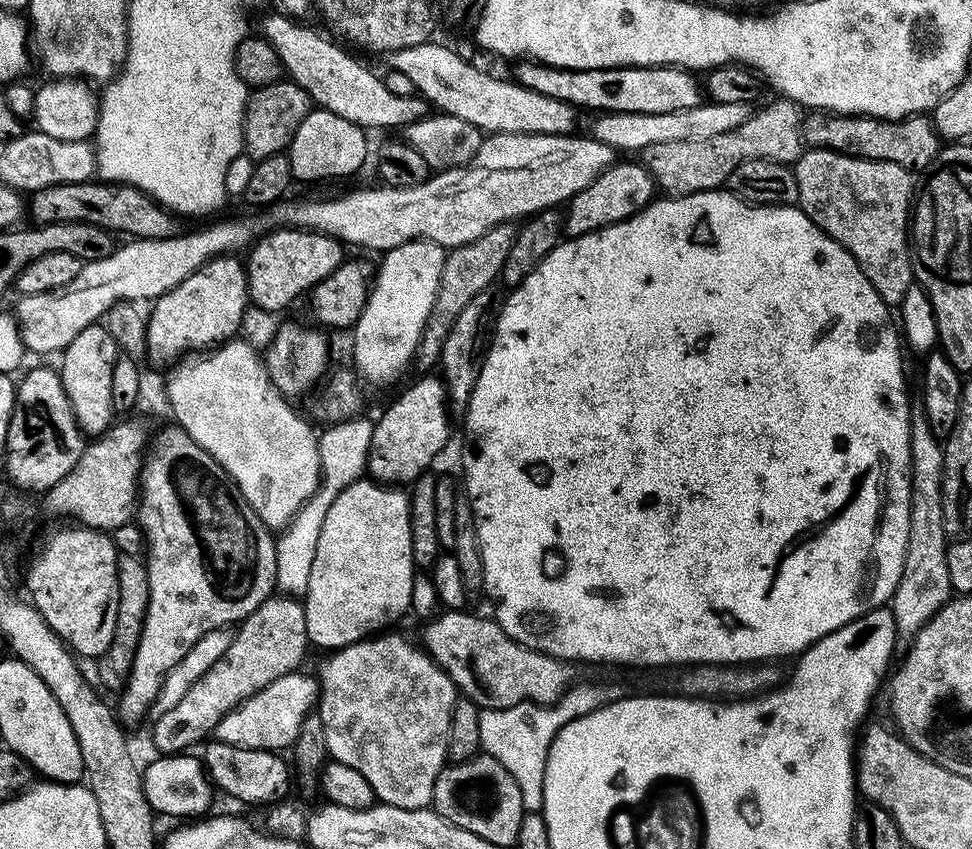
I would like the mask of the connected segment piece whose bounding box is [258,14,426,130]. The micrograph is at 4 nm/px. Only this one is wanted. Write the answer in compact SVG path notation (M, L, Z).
M287 14L275 15L268 16L261 22L258 28L259 35L268 40L270 46L274 46L287 79L302 86L302 90L310 94L315 107L330 110L346 118L346 122L354 122L365 130L371 128L403 130L416 120L424 119L426 104L419 95L394 94L386 87L383 78L375 76L362 61L348 56L347 47L339 48L322 33L307 28L304 22L297 22Z

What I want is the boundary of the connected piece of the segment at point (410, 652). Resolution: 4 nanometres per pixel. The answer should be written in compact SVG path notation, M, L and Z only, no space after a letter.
M376 634L367 640L360 640L345 648L335 649L320 664L318 683L320 685L320 698L318 711L322 718L322 726L326 730L326 746L329 757L337 764L350 766L350 770L358 770L366 782L370 782L370 790L374 790L377 801L390 806L402 806L406 810L426 808L431 805L434 794L434 782L440 771L445 768L448 760L448 731L450 730L450 714L454 710L454 702L458 698L458 689L452 679L442 671L427 651L419 643L407 640L404 636L388 636L389 634Z

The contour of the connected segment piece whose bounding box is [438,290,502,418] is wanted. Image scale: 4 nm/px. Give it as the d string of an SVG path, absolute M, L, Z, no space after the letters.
M496 290L477 294L468 303L466 310L462 310L462 314L458 314L454 326L450 326L450 334L446 334L438 372L444 381L444 388L448 392L448 406L453 417L463 417L464 413L468 411L468 403L474 394L474 386L478 382L478 374L482 374L482 366L488 356L488 346L492 342L492 333L501 304L502 296L499 296Z

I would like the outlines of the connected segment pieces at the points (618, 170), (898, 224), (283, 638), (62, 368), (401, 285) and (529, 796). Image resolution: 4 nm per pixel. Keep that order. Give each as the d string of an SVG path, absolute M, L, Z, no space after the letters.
M624 158L621 164L620 161L613 162L605 172L598 174L598 178L594 178L594 182L590 182L590 186L586 186L586 190L578 190L578 194L567 201L562 212L562 232L565 237L602 230L638 214L652 203L658 192L656 181L643 163L631 164L628 160L631 159Z
M808 148L794 165L798 178L798 206L834 242L838 242L858 262L862 274L870 278L870 286L878 290L885 304L898 306L906 298L906 290L914 287L912 253L910 251L910 213L914 199L913 173L885 160L863 160L843 156L825 148Z
M273 594L269 596L258 610L254 610L248 617L235 629L230 646L190 690L186 690L186 698L178 702L170 710L159 713L155 718L156 725L152 728L152 744L160 754L180 754L185 750L192 750L196 743L207 741L215 733L218 722L230 710L234 710L244 700L249 700L258 690L270 686L278 678L285 676L287 672L295 672L301 667L304 655L310 651L308 635L306 634L306 614L304 605L299 599L283 594Z
M97 322L86 326L64 349L59 357L58 371L60 381L70 398L74 418L85 437L103 436L114 423L114 413L110 402L110 377L114 375L114 362L118 349L114 338L108 333L103 323Z
M411 240L383 253L384 261L379 261L366 306L350 332L351 363L365 381L392 384L416 360L422 330L434 306L438 278L442 278L445 255L445 248L429 240Z
M580 684L572 687L555 704L526 703L509 708L486 708L480 713L480 729L482 730L481 749L494 757L518 782L518 790L522 790L522 806L525 812L540 812L544 807L544 783L546 782L546 758L550 754L550 746L554 738L574 718L582 718L602 706L624 699L625 689L616 684Z

